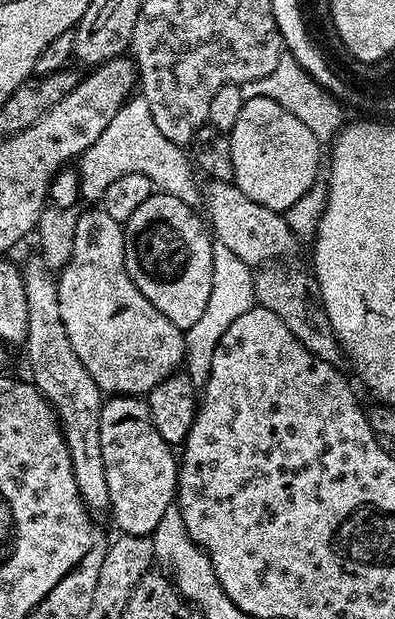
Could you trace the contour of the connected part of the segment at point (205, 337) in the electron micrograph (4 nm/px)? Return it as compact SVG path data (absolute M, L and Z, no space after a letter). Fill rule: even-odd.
M220 241L214 242L213 251L213 288L209 290L209 303L201 314L201 319L193 323L193 327L185 330L183 335L183 360L185 372L196 391L201 391L209 383L209 371L213 367L213 351L217 351L217 343L221 343L221 335L229 331L229 326L241 319L245 311L256 308L255 279L252 266L241 263L229 247Z

